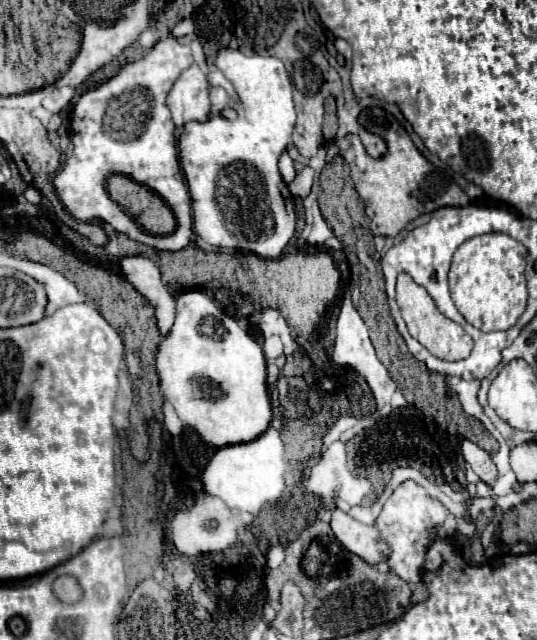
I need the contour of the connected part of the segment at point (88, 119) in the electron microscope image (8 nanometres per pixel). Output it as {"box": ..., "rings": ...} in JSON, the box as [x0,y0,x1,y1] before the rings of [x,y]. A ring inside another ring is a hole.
{"box":[53,37,193,251],"rings":[[[167,37],[159,41],[151,49],[149,55],[145,55],[139,61],[127,63],[125,67],[119,69],[115,77],[111,77],[107,83],[101,83],[95,89],[87,89],[79,101],[73,107],[71,115],[71,143],[73,143],[73,153],[65,159],[63,167],[55,173],[53,177],[53,187],[61,199],[61,203],[69,209],[69,213],[83,223],[91,223],[95,219],[109,223],[117,233],[123,233],[139,243],[151,245],[161,251],[181,251],[191,243],[193,237],[193,211],[191,211],[191,195],[189,189],[185,187],[185,177],[181,175],[181,165],[179,165],[179,151],[177,151],[177,141],[175,141],[175,125],[171,121],[169,107],[165,103],[175,79],[193,65],[193,53],[191,49],[181,43],[175,37]],[[109,175],[125,175],[133,181],[137,181],[143,187],[149,187],[155,191],[167,205],[171,207],[175,219],[177,219],[177,229],[171,235],[149,235],[139,225],[109,197],[107,193],[107,177]]]}

